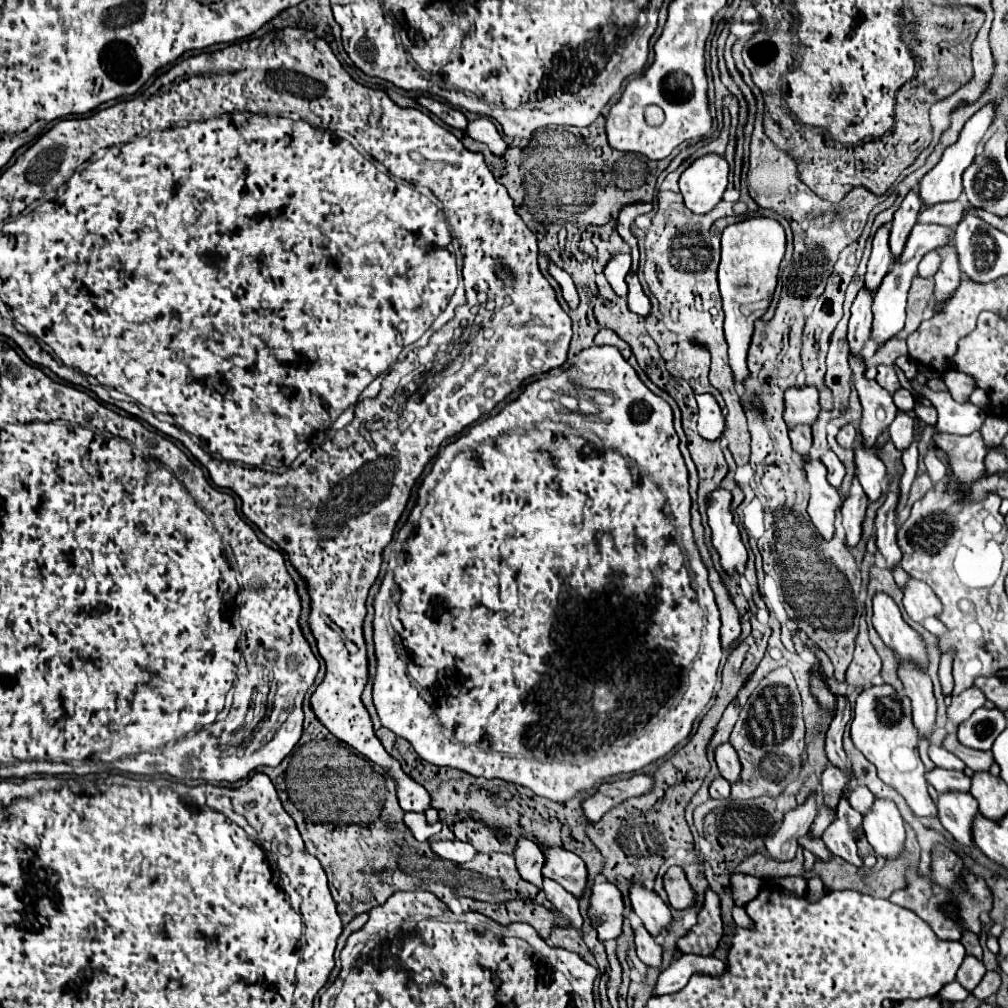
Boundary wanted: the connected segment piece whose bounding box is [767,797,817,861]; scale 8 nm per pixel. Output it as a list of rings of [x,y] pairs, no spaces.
[[[809,797],[795,811],[789,811],[787,819],[783,819],[781,829],[775,835],[767,837],[769,855],[777,861],[791,861],[799,849],[799,839],[807,835],[815,815],[817,815],[815,797]]]

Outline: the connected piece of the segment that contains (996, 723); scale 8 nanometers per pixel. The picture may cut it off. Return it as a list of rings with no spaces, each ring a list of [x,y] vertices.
[[[977,709],[965,723],[959,725],[957,737],[965,747],[987,751],[997,735],[1007,727],[1005,715],[999,709]]]

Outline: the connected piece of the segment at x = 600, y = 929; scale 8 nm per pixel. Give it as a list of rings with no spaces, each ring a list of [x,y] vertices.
[[[597,881],[593,885],[589,917],[601,941],[617,939],[623,933],[623,911],[625,903],[619,887],[611,881]]]

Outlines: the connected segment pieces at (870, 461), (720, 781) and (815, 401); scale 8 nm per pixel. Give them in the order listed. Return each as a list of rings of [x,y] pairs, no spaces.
[[[857,443],[855,447],[855,469],[857,469],[857,479],[867,493],[869,501],[875,501],[885,487],[885,477],[887,477],[887,467],[885,463],[863,443]]]
[[[717,777],[711,783],[709,793],[711,793],[713,799],[725,799],[725,797],[729,797],[729,789],[731,789],[731,783],[727,779],[723,779],[723,777]]]
[[[793,387],[785,395],[785,423],[787,427],[813,425],[819,415],[819,395],[815,387]]]

